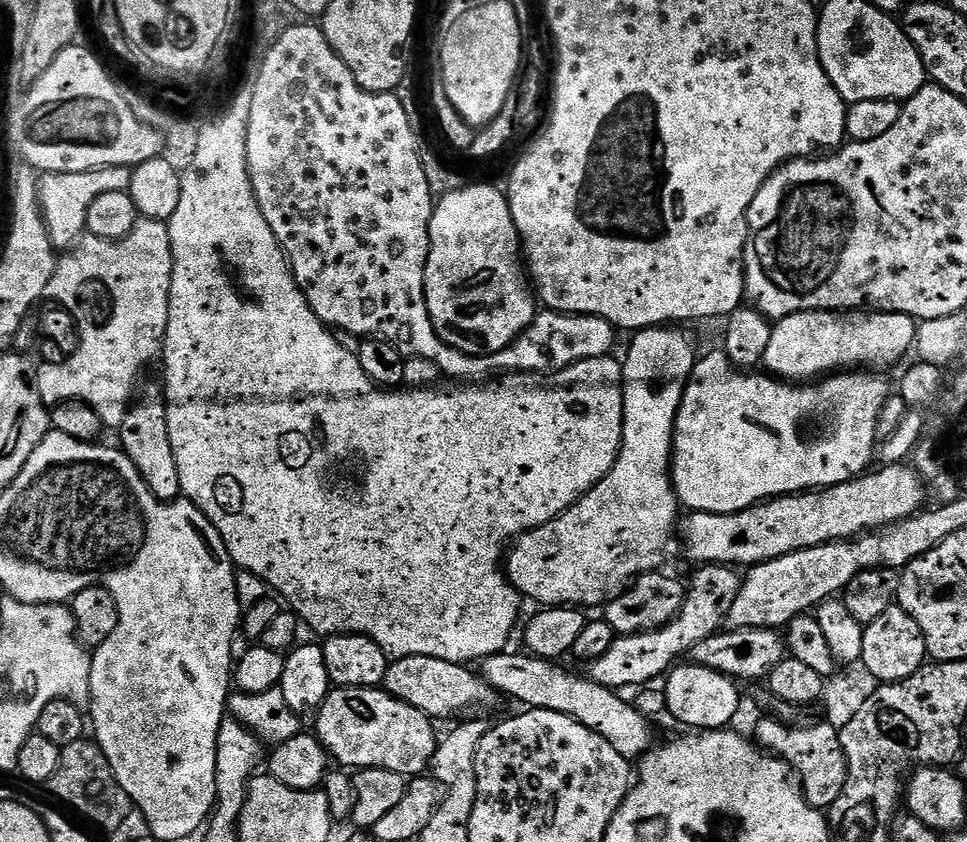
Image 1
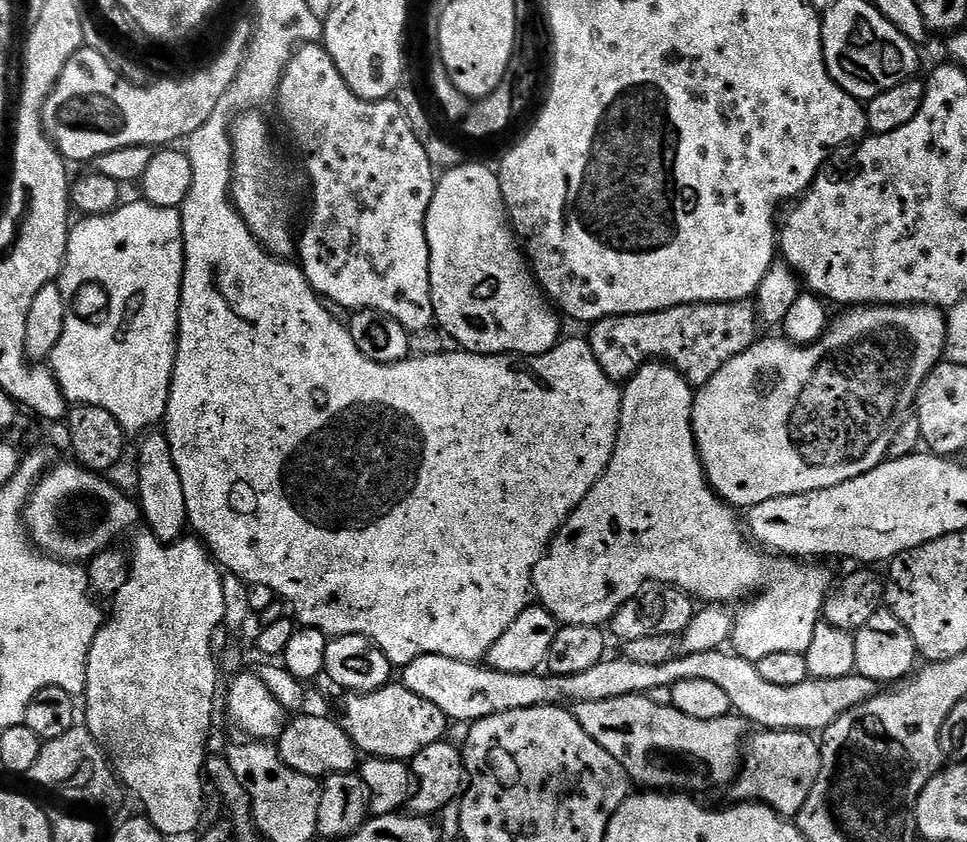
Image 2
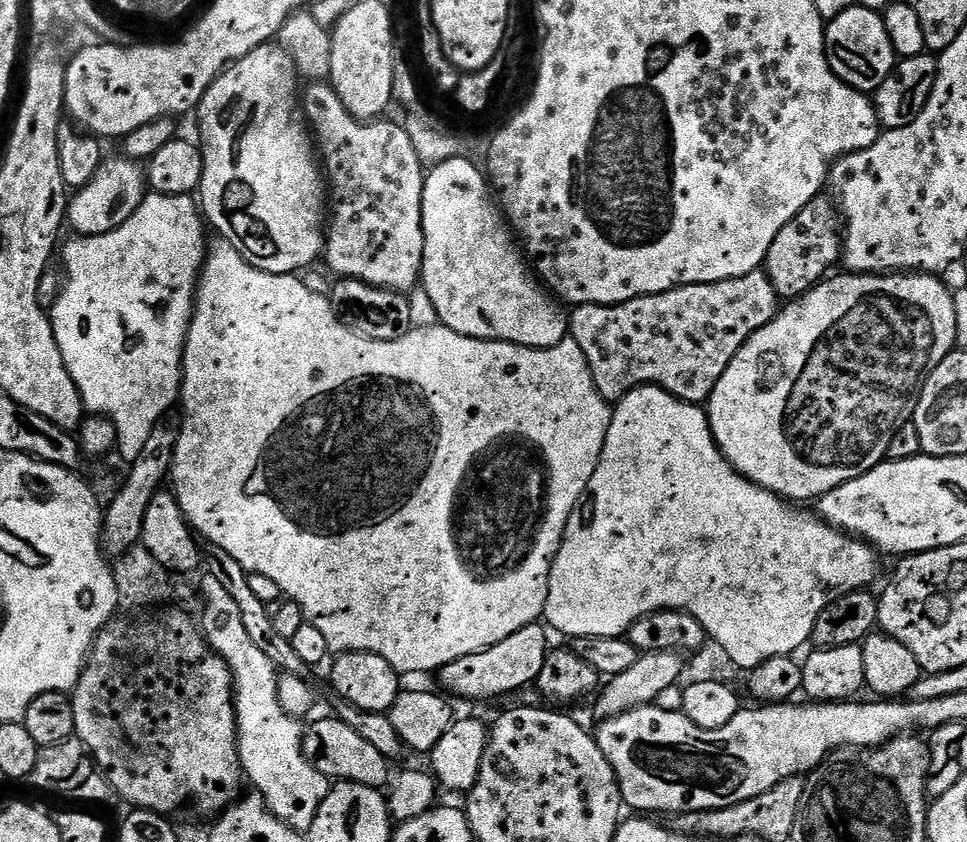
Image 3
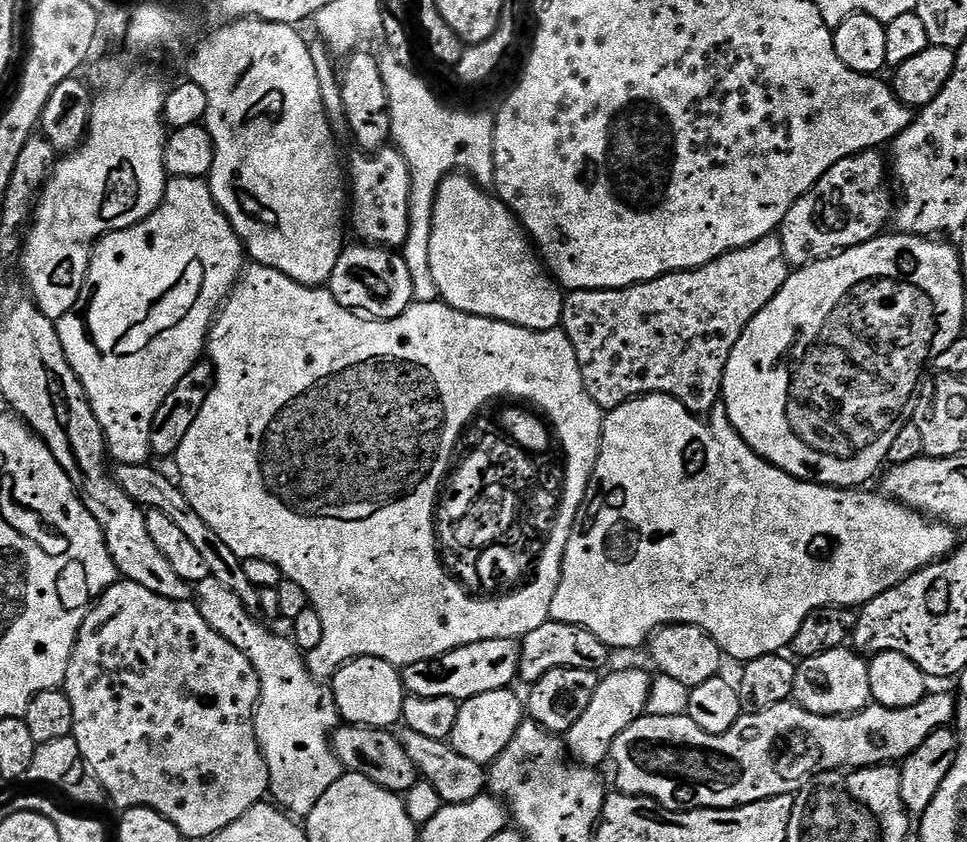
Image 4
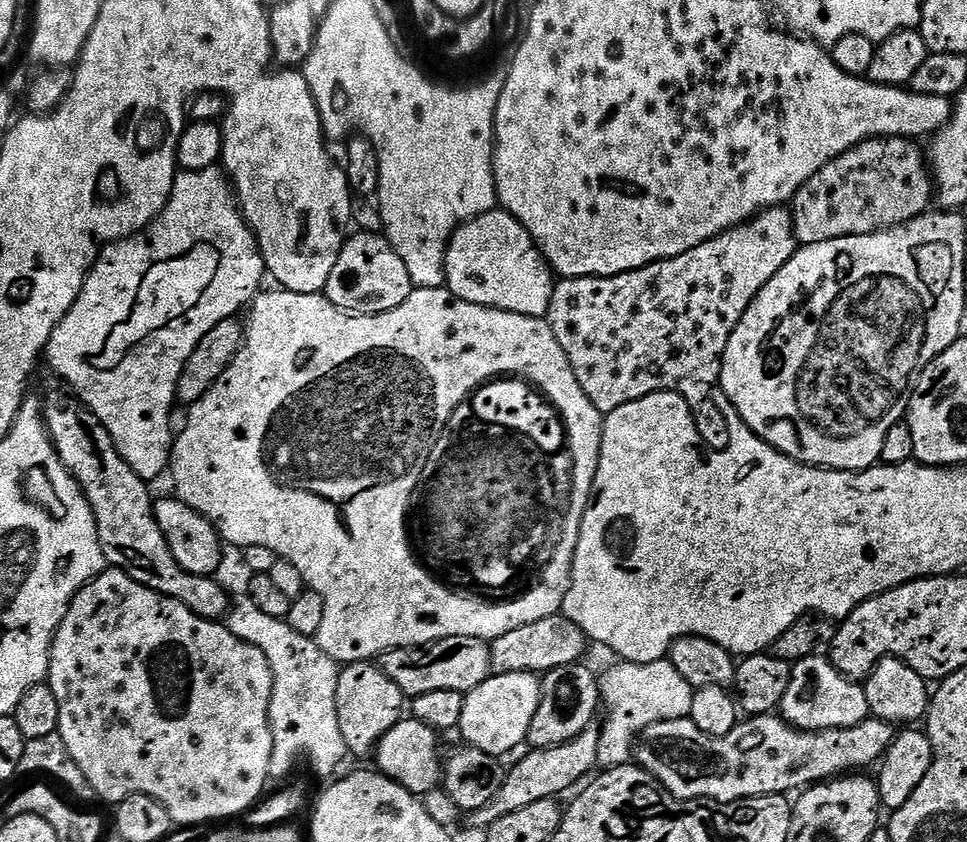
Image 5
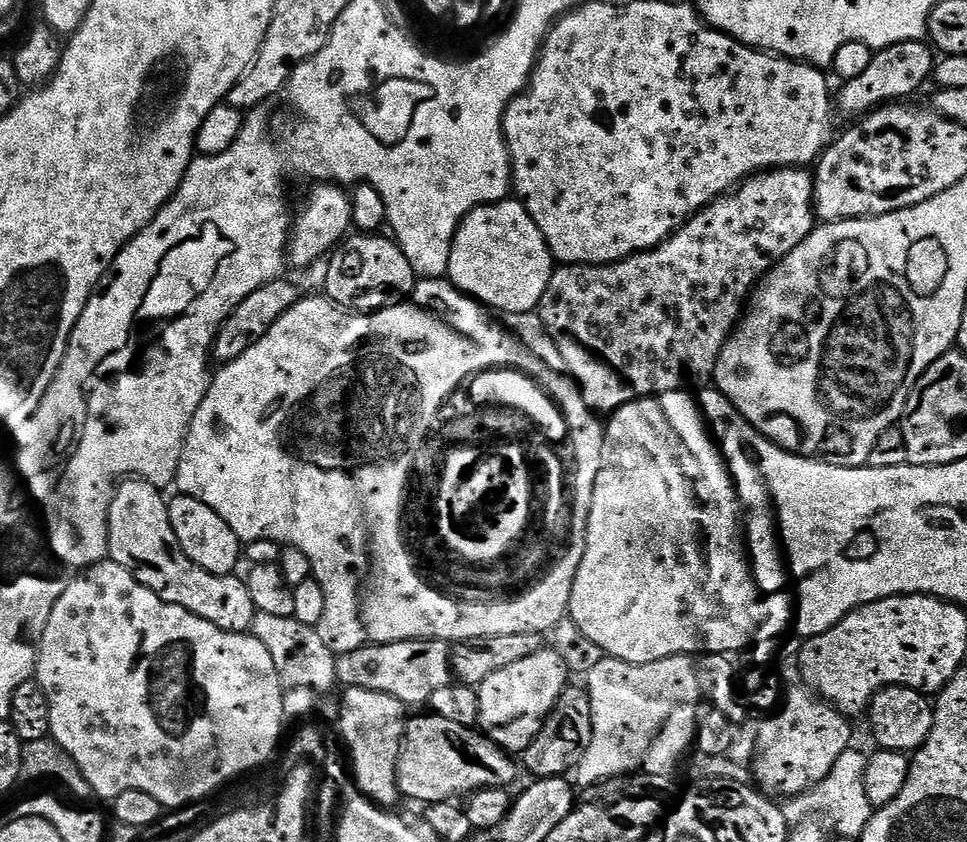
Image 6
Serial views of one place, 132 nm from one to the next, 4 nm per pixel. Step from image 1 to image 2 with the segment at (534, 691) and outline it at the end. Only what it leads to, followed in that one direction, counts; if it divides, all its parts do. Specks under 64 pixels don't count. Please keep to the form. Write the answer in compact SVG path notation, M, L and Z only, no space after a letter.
M651 695L627 696L626 698L610 698L602 702L582 702L575 705L576 721L606 750L606 754L614 754L618 762L626 770L629 781L645 784L648 790L671 790L676 794L697 794L696 792L712 792L715 788L724 788L733 783L742 771L742 749L750 732L747 720L735 714L722 718L699 720L690 718L672 706L658 706Z

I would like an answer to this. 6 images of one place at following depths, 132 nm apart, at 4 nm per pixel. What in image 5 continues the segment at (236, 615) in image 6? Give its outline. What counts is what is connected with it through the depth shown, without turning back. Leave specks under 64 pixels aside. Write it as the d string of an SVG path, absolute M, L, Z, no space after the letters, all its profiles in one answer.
M67 391L64 392L52 392L48 396L48 401L43 401L44 426L52 438L58 458L64 463L66 470L76 480L76 483L84 491L85 498L88 499L88 504L96 519L96 539L100 541L105 561L111 567L118 568L130 578L134 578L134 582L138 582L158 594L168 596L172 600L182 602L195 616L200 616L203 620L216 622L227 617L230 607L227 590L219 584L219 579L211 576L195 576L182 570L182 566L178 566L174 554L170 554L170 546L166 546L166 538L156 521L154 496L148 493L149 485L144 477L139 476L120 457L106 426L100 422L99 418L79 399L73 398Z

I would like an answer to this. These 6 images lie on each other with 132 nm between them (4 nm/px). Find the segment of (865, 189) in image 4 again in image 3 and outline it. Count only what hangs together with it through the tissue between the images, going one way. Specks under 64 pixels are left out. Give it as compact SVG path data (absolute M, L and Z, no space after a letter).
M821 194L812 199L793 220L786 222L782 230L778 230L778 238L774 238L774 246L770 246L762 268L767 272L777 297L781 301L791 302L805 296L841 260L842 236L838 231L838 208L827 195Z

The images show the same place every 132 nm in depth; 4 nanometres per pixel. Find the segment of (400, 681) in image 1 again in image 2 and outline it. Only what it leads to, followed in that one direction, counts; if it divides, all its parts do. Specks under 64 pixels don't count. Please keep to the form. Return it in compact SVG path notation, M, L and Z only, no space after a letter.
M706 650L706 654L685 653L662 666L645 666L626 658L606 658L583 674L553 676L551 674L506 674L479 663L443 658L441 655L423 655L403 667L401 683L420 698L434 703L452 722L471 724L475 720L506 714L510 710L550 708L578 705L582 702L602 702L610 698L642 696L658 690L658 686L674 687L678 682L714 682L730 698L732 712L760 730L774 732L823 733L842 714L859 704L879 696L881 685L859 674L846 678L809 678L799 686L774 686L758 674L755 663L744 660L728 650Z

